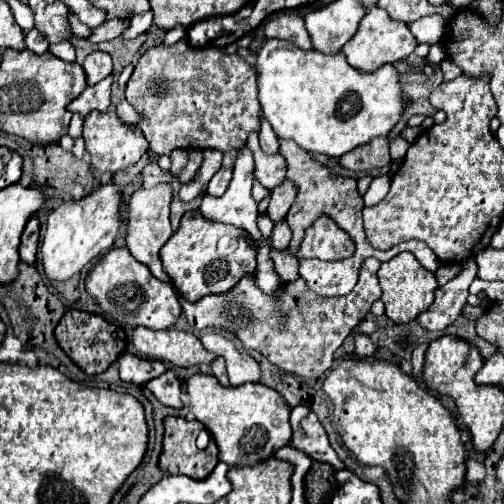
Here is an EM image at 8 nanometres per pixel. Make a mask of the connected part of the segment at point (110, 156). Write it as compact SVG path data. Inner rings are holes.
M115 111L89 113L85 117L85 123L83 123L83 139L85 139L89 159L91 159L91 167L95 171L101 171L101 173L105 173L105 171L117 173L125 167L131 167L133 163L137 163L141 159L141 155L149 147L145 137L141 137L141 131L137 127L121 123L121 119L117 117Z

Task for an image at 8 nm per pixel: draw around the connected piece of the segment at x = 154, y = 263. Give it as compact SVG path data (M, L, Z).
M159 183L151 189L137 189L131 199L129 199L129 225L127 225L127 249L131 251L131 255L141 261L143 265L149 267L149 271L173 285L173 281L169 281L169 275L163 271L161 259L159 259L159 249L165 245L165 241L171 237L173 229L169 223L169 203L171 203L171 183Z

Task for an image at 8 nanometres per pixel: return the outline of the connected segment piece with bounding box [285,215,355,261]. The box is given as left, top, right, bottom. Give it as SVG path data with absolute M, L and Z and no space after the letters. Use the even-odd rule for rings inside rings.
M317 217L317 221L305 231L301 249L293 253L289 247L285 253L293 255L297 261L317 257L317 259L349 259L355 253L353 239L341 231L341 227L331 217Z

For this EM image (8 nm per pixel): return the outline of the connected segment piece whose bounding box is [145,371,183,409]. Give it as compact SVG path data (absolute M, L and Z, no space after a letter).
M165 371L161 377L155 377L155 379L149 381L145 387L147 387L163 405L167 405L167 407L179 409L179 407L183 405L181 399L179 399L179 395L181 395L181 383L179 383L179 379L175 377L173 371Z

